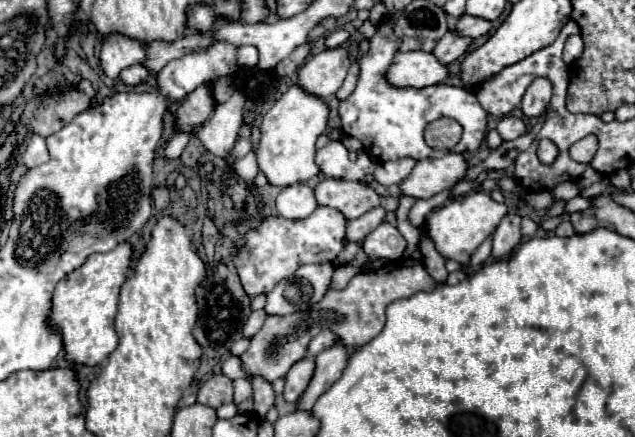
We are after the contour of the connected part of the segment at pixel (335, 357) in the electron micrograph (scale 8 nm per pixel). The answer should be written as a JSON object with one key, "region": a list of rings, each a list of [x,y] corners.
{"region":[[[336,343],[334,347],[322,351],[322,355],[318,355],[314,361],[316,361],[314,379],[310,381],[310,387],[304,391],[304,395],[300,397],[298,409],[312,409],[316,399],[332,383],[336,383],[340,379],[342,371],[346,369],[346,363],[348,363],[348,353],[346,353],[346,347],[342,343]]]}

